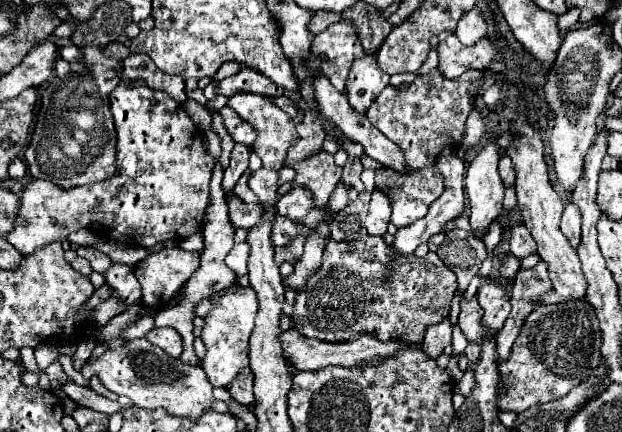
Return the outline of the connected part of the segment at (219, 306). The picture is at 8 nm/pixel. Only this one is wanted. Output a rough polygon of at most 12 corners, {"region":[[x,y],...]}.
{"region":[[238,283],[212,295],[202,367],[228,387],[248,367],[258,301]]}

